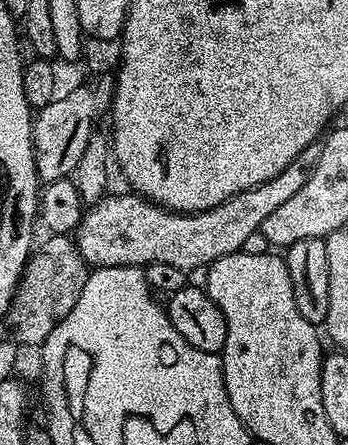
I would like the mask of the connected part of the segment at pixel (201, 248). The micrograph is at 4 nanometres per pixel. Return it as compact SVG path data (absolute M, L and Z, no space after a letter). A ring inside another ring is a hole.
M316 141L308 145L277 177L269 177L261 185L257 185L248 191L237 193L229 197L221 205L217 205L208 211L171 211L168 207L161 207L149 199L134 193L127 195L108 194L99 200L98 203L88 206L83 212L83 217L79 221L78 227L73 232L73 240L80 251L81 257L92 268L97 267L142 267L146 268L149 263L160 263L161 265L174 265L176 269L181 269L188 273L195 270L206 269L211 266L213 261L221 257L231 255L235 251L243 250L245 240L253 233L261 230L265 217L269 213L274 213L283 202L289 201L309 181L317 161L321 157L322 142Z

